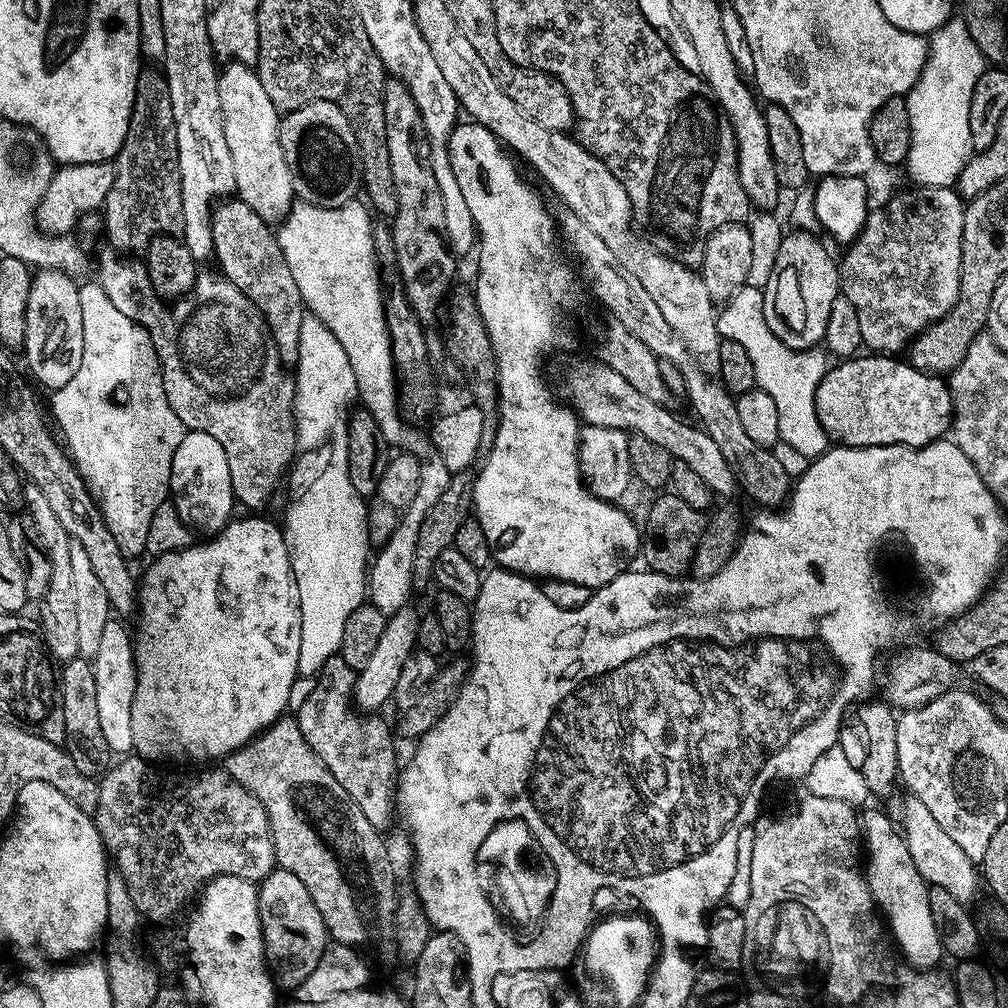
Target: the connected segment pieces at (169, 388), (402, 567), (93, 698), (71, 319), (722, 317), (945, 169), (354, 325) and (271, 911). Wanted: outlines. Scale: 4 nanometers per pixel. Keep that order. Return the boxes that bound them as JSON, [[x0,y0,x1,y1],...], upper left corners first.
[[100,252,298,510],[366,458,453,617],[60,658,114,778],[22,268,82,390],[716,288,829,458],[906,18,985,188],[276,198,426,454],[258,866,330,990]]

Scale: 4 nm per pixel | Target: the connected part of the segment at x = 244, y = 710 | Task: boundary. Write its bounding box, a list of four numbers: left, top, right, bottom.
[132,514,302,762]

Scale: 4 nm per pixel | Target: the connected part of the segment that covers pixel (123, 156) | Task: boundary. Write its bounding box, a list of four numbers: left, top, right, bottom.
[102,70,182,254]

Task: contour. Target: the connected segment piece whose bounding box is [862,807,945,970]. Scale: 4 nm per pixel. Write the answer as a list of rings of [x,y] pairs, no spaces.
[[[869,807],[868,813],[862,816],[862,848],[866,853],[866,875],[868,877],[868,889],[872,895],[872,901],[882,913],[886,921],[886,927],[894,941],[895,947],[905,956],[907,963],[913,968],[932,970],[937,967],[940,956],[945,955],[942,942],[938,938],[938,926],[934,926],[934,914],[930,914],[930,885],[918,874],[914,866],[914,858],[910,858],[910,850],[906,850],[906,842],[898,831],[897,825],[879,807]]]

